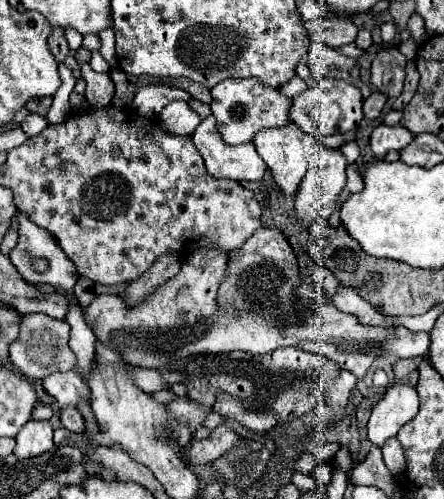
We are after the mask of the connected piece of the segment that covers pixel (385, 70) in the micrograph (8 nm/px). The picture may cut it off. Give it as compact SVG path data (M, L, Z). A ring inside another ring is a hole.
M397 46L381 50L371 66L371 82L379 92L387 96L385 108L380 116L381 121L391 111L391 104L399 98L405 80L405 56Z

